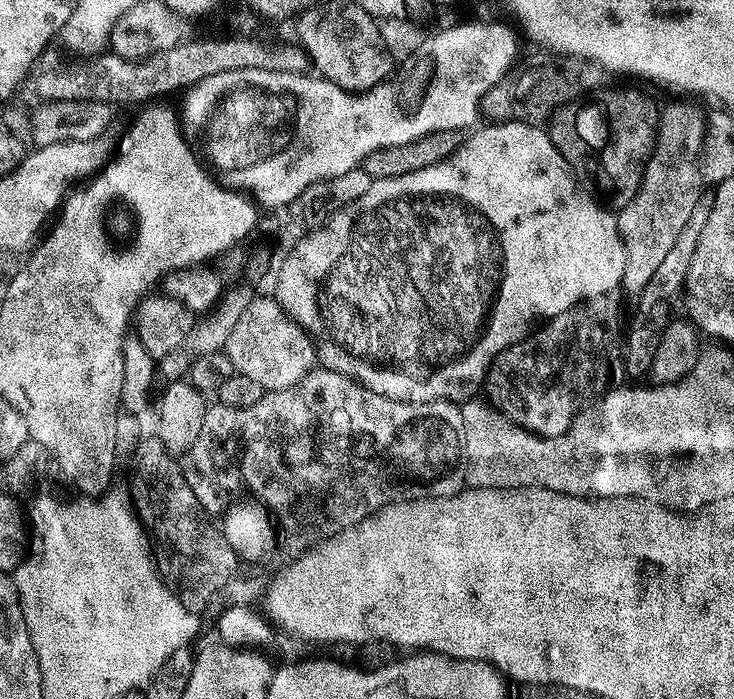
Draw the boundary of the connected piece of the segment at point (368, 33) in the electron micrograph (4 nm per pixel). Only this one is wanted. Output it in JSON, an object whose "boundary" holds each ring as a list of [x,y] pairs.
{"boundary":[[[357,6],[344,8],[322,21],[313,32],[305,34],[302,44],[315,69],[320,70],[319,75],[346,92],[367,92],[394,72],[394,61],[384,48],[377,21]]]}

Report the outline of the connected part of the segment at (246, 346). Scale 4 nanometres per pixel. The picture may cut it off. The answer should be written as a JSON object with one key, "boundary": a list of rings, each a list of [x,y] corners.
{"boundary":[[[255,298],[238,318],[223,351],[227,352],[237,373],[254,379],[264,390],[278,391],[297,384],[313,367],[308,348],[310,352],[307,333],[284,313],[275,299]]]}

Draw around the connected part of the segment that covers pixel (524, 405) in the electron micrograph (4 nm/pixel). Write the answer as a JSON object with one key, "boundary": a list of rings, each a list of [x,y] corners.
{"boundary":[[[605,294],[581,300],[570,310],[551,317],[547,323],[537,327],[523,340],[498,354],[498,358],[493,360],[492,367],[488,370],[486,388],[492,391],[491,401],[509,420],[539,436],[561,436],[572,425],[577,414],[585,411],[609,387],[608,355],[615,344],[617,347],[622,336],[620,308],[612,299],[611,295]]]}

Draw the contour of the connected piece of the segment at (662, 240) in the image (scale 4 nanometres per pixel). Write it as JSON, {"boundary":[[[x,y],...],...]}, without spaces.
{"boundary":[[[668,104],[665,108],[661,107],[658,112],[658,119],[656,122],[656,144],[652,147],[652,157],[644,166],[644,177],[640,183],[640,189],[636,191],[635,198],[628,203],[625,208],[619,209],[618,212],[618,231],[620,233],[620,240],[624,244],[624,269],[622,270],[622,278],[620,283],[623,291],[628,291],[633,298],[639,297],[646,287],[646,282],[649,282],[653,277],[654,270],[662,264],[662,260],[666,257],[667,251],[678,242],[678,236],[685,230],[687,225],[694,220],[696,216],[696,203],[700,200],[700,188],[702,189],[702,181],[700,178],[700,146],[704,140],[704,125],[706,123],[705,113],[699,112],[692,104]]]}

